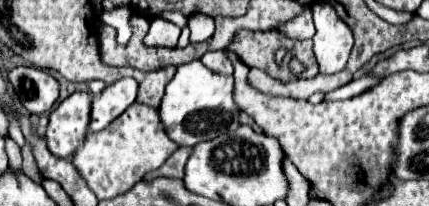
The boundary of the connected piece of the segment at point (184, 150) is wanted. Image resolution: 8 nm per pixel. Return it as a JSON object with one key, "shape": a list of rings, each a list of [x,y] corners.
{"shape":[[[178,147],[160,169],[154,169],[152,173],[146,173],[144,179],[156,179],[156,177],[176,177],[176,179],[184,179],[184,167],[188,161],[188,153],[190,147]]]}

